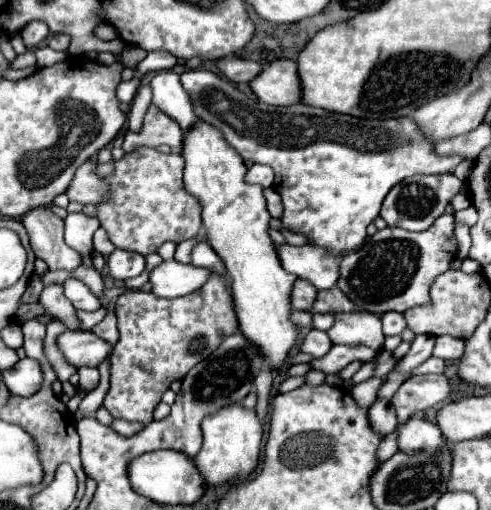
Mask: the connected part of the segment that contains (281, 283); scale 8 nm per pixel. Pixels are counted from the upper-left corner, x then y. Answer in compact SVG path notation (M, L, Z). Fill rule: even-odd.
M197 122L185 138L185 188L195 198L199 196L203 204L203 228L229 274L239 330L263 352L275 374L297 342L297 326L291 320L291 284L295 284L297 276L279 266L277 246L269 236L269 210L263 188L245 182L247 168L243 158L207 122Z

